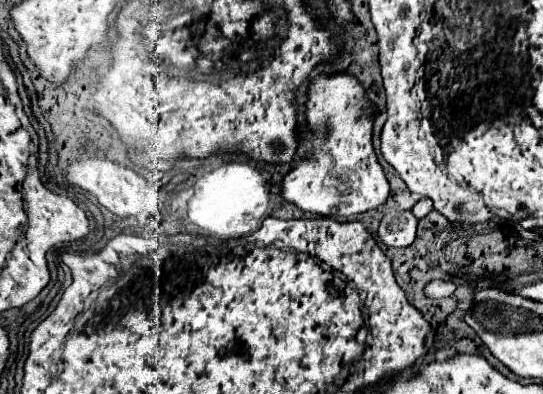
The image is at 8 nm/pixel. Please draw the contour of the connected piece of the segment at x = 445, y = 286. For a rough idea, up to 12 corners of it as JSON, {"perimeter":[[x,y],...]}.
{"perimeter":[[430,281],[424,295],[450,297],[456,285],[450,281]]}

